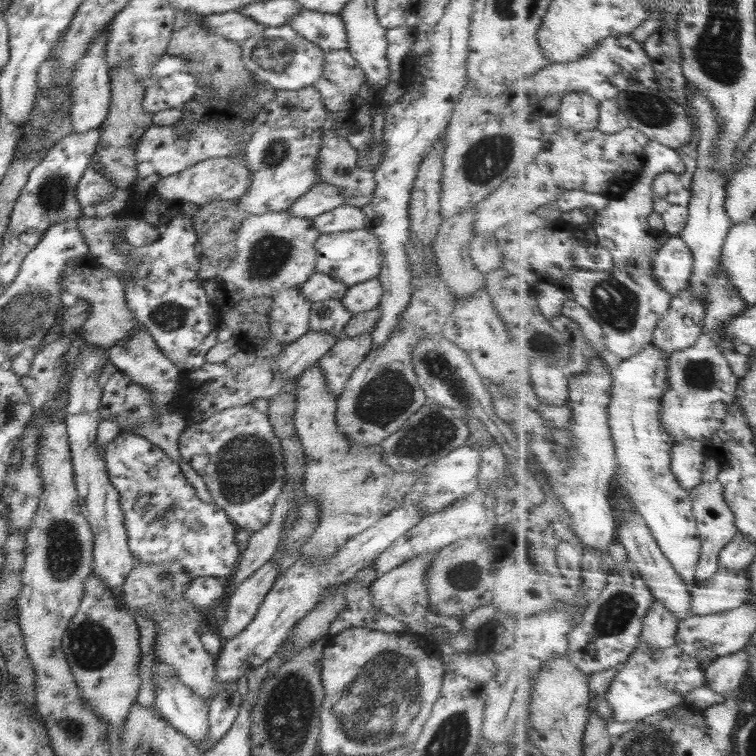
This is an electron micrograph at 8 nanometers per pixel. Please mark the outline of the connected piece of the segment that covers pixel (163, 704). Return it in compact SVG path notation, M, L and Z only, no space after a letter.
M162 677L154 699L157 712L197 747L207 740L208 703L176 677Z

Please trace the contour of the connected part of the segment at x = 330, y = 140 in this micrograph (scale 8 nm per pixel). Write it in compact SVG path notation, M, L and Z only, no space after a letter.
M334 129L327 131L322 138L322 148L319 150L317 158L317 182L328 182L328 185L340 187L342 197L344 197L345 205L354 207L364 207L372 202L374 198L374 190L376 190L376 182L374 173L369 170L361 169L358 166L359 157L355 148L350 143L336 135Z

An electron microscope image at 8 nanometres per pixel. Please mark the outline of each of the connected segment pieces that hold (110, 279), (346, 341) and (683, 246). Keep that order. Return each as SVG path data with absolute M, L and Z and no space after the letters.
M92 256L73 258L67 262L61 283L68 292L76 294L78 299L87 300L91 304L91 313L79 332L82 340L88 345L109 350L118 343L136 335L139 324L127 307L122 280Z
M366 333L354 338L340 338L317 365L323 372L327 387L337 397L348 382L352 371L371 350L372 334Z
M673 236L658 252L656 275L661 285L673 295L690 286L695 258L689 244L681 236Z

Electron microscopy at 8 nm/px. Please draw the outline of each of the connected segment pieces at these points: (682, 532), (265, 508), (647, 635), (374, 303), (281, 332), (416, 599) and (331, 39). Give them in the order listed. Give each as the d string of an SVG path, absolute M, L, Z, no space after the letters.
M650 345L642 353L634 358L624 360L614 372L615 384L611 394L613 401L609 405L610 426L613 430L613 437L617 442L617 462L619 463L618 475L621 482L624 482L625 489L633 495L633 504L644 515L654 532L655 538L659 541L663 552L669 556L676 571L681 574L684 581L689 584L692 590L698 586L697 571L701 562L703 541L700 527L698 526L697 515L694 510L693 495L681 485L680 479L673 471L673 459L675 450L674 434L665 429L664 421L664 400L665 394L672 390L672 382L669 382L669 354L665 354L658 345Z
M252 403L231 406L214 413L203 422L183 430L179 438L179 453L202 476L208 492L214 498L213 502L229 516L238 529L252 536L269 523L276 497L285 484L287 474L280 439L274 434L266 413L256 410Z
M656 602L645 619L645 629L641 640L646 641L655 651L669 649L677 644L679 620L666 604Z
M377 277L348 287L341 303L353 315L359 312L372 310L379 305L383 288Z
M301 285L297 286L297 288L281 290L273 297L273 304L269 310L270 337L278 343L290 345L292 342L296 342L302 336L306 335L309 330L311 304L312 302L303 295Z
M438 551L426 553L426 555L416 556L402 565L390 570L390 572L378 577L369 588L372 591L372 603L378 611L388 615L398 622L403 622L412 633L429 636L428 622L425 619L428 608L428 591L426 586L426 570L436 558Z
M300 9L287 25L306 40L317 44L324 53L336 50L348 51L344 21L335 14Z

